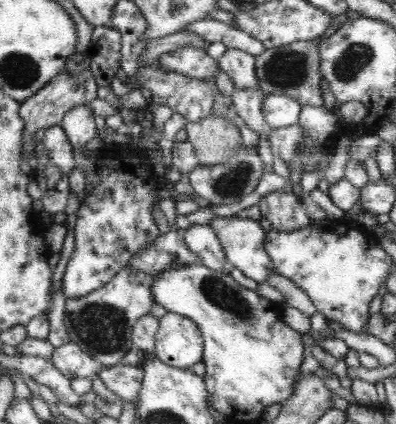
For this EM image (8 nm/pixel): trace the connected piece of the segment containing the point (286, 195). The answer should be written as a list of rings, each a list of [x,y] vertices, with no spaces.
[[[290,189],[270,192],[260,200],[259,208],[277,231],[298,230],[311,222],[306,205]]]

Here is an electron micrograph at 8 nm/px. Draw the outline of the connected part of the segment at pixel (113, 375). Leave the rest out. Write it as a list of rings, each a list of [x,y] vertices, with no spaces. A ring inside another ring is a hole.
[[[125,361],[111,367],[103,366],[98,376],[103,386],[111,390],[112,394],[115,392],[122,401],[132,401],[135,406],[138,405],[143,381],[143,370],[140,365],[128,365]]]

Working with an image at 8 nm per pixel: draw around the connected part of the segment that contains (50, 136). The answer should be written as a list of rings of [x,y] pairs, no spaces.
[[[60,125],[47,128],[43,145],[48,150],[49,162],[56,164],[64,174],[76,168],[74,150]]]

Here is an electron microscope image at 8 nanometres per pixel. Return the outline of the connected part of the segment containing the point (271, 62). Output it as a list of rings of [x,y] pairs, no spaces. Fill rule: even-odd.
[[[322,38],[319,42],[316,42],[314,39],[310,39],[309,41],[296,41],[278,48],[267,48],[264,49],[264,52],[262,54],[259,54],[256,57],[255,60],[255,73],[258,79],[259,89],[263,90],[265,93],[270,94],[282,94],[289,96],[290,98],[296,99],[299,101],[299,103],[303,106],[324,106],[324,97],[322,97],[322,87],[320,87],[320,80],[321,80],[321,74],[320,74],[320,66],[321,66],[321,60],[319,57],[319,44],[322,42]]]

